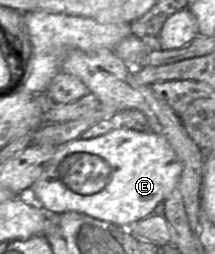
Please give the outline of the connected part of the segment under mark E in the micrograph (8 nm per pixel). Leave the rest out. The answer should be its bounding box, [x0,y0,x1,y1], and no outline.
[31,126,183,227]

